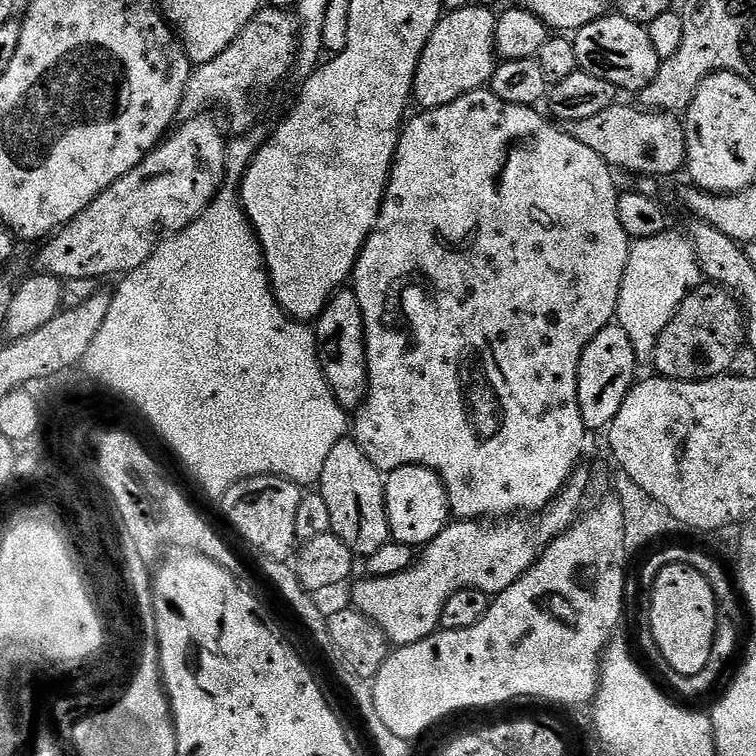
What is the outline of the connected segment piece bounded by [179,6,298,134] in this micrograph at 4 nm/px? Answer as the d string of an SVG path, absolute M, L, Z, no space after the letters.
M261 7L252 23L210 62L199 65L188 77L188 85L180 103L179 115L191 118L208 110L211 104L224 108L228 124L236 134L248 134L256 119L264 112L272 91L293 71L298 55L298 24L287 11Z

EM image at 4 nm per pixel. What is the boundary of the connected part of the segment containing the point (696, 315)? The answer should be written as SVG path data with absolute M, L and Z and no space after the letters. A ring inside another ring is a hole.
M704 282L688 293L662 330L651 363L665 380L709 380L725 375L745 344L746 317L739 300L728 289Z

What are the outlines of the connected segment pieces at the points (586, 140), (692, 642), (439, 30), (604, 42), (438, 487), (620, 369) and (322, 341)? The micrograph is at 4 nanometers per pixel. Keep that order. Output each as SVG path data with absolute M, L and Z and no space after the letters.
M613 106L594 114L593 118L571 121L566 131L584 146L589 146L613 169L637 172L640 178L672 176L686 164L684 125L675 115L650 112L639 107Z
M672 564L662 569L654 582L650 598L650 630L653 631L654 642L658 644L662 657L670 664L670 669L678 674L690 677L704 670L710 659L711 646L714 645L716 628L716 598L710 583L698 572L686 564Z
M469 6L441 15L414 74L412 94L421 109L441 108L471 92L479 92L496 70L496 18L491 7Z
M607 14L583 27L573 37L577 67L594 78L610 82L617 90L624 88L632 94L639 93L658 74L662 63L650 42L647 27L639 20L619 14Z
M402 466L387 473L384 481L388 531L391 539L400 544L429 544L450 523L448 491L434 470L422 466Z
M613 322L604 328L586 346L578 366L578 406L582 410L582 422L589 433L603 433L618 418L626 394L637 383L636 367L638 361L626 330Z
M345 286L334 293L314 324L316 353L334 398L345 410L359 409L368 393L368 359L364 341L362 306L355 291Z

